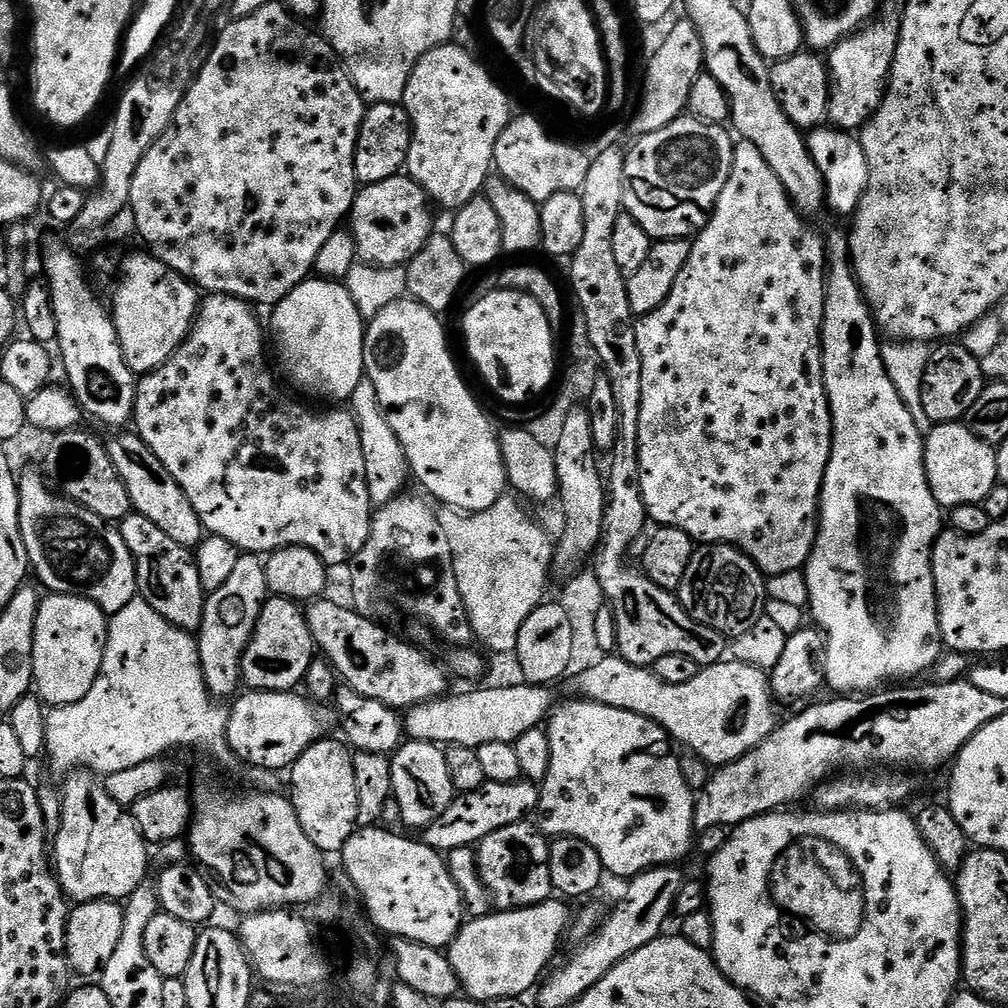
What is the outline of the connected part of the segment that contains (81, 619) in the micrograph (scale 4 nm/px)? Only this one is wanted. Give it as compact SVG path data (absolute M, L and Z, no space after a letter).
M48 594L41 599L34 626L32 678L35 691L45 705L73 704L86 698L90 686L100 677L108 622L109 617L98 605L81 596Z

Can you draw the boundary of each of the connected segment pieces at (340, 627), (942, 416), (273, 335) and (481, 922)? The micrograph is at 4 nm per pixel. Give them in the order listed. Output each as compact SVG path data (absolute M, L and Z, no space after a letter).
M323 598L311 601L307 605L306 615L312 641L316 643L323 659L332 665L337 677L357 694L377 700L395 710L407 710L416 704L424 704L428 700L438 700L449 691L450 676L441 665L440 669L426 653L407 644L404 640L399 640L394 633L387 632L380 624L375 624L375 619L360 616L359 613L350 609L334 606Z
M944 342L933 347L922 378L922 407L933 426L955 424L978 402L986 383L980 360L960 342Z
M323 278L303 280L286 298L282 298L271 309L272 332L270 328L270 348L276 351L276 360L284 371L284 376L300 392L317 396L320 400L351 401L358 382L364 374L364 329L365 317L361 316L354 298L350 298L343 283Z
M560 898L543 900L529 908L492 910L487 916L469 919L446 949L450 966L460 979L460 987L473 1000L508 1000L541 983L548 963L570 928L570 912Z

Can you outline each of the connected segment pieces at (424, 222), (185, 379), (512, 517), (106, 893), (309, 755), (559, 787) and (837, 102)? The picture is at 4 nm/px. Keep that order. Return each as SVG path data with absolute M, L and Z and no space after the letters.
M407 174L391 176L386 178L386 182L377 184L365 184L356 193L356 201L352 204L350 213L350 231L352 238L356 243L357 257L363 263L373 264L379 268L403 268L426 246L429 236L434 231L432 225L432 212L428 196L424 193L423 188L419 188L412 177Z
M205 295L200 301L191 334L178 346L176 353L161 368L148 372L137 379L136 401L134 402L134 425L136 424L137 428L135 431L144 441L146 447L156 455L158 462L162 462L162 466L166 466L166 470L174 478L174 482L178 482L178 486L184 491L186 498L190 498L190 506L194 506L194 510L200 515L200 522L204 525L205 533L218 538L226 538L226 542L230 542L234 547L240 549L241 553L244 553L238 558L230 578L226 578L226 583L218 586L218 590L207 593L198 633L200 669L204 675L208 692L220 702L235 697L241 691L242 654L254 634L258 614L270 595L264 573L264 560L261 557L248 556L248 552L271 554L278 551L279 548L305 548L306 550L314 550L314 554L318 554L318 558L322 558L325 565L347 564L355 561L356 557L360 555L360 551L366 546L374 515L374 505L366 482L366 458L362 458L362 438L358 434L358 426L351 411L311 412L306 405L284 396L283 390L276 385L276 380L272 377L271 370L268 369L267 358L264 357L264 348L266 352L265 329L264 332L260 329L260 320L251 311L255 312L245 301L237 300L234 296Z
M505 494L498 502L494 502L494 506L490 506L490 510L462 514L458 508L448 508L447 511L436 512L438 522L448 529L452 563L450 570L457 579L465 614L475 639L481 640L488 647L489 653L515 653L519 630L531 612L545 599L544 586L550 581L553 541L548 541L547 534L524 513L523 506L525 507L519 499Z
M80 770L69 775L67 780L68 785L64 788L64 801L59 801L58 804L60 829L54 838L54 871L60 879L60 888L69 901L76 904L85 904L95 900L124 902L149 879L149 845L136 825L135 816L125 805L114 802L114 798L106 794L97 773Z
M325 738L310 745L290 769L290 799L306 838L325 854L339 854L358 827L358 785L354 783L353 753L343 739Z
M579 698L569 699L569 704L561 703L559 707L551 713L546 724L546 731L550 738L550 770L546 778L539 785L540 807L538 809L538 827L545 837L559 838L562 836L573 836L579 840L585 840L588 844L598 850L598 854L604 863L605 873L616 876L626 876L633 878L639 872L645 872L647 868L659 868L661 866L672 866L680 860L688 851L694 848L694 792L688 788L686 779L683 777L681 768L681 757L659 756L656 752L651 752L655 744L660 744L666 740L666 733L663 728L659 728L653 720L642 718L630 710L618 710L614 706L602 706L593 700L582 700Z
M895 15L882 16L865 24L852 36L839 40L827 53L830 87L826 120L833 128L839 130L863 128L876 113L878 105L884 101L884 92L888 88L888 76L892 72L896 53L896 43L900 37L900 21Z

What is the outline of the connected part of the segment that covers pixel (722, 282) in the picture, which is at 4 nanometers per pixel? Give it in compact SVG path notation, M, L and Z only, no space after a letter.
M740 140L732 150L730 178L718 194L708 225L694 238L690 258L670 290L670 298L650 314L635 321L638 354L642 358L642 406L638 410L638 466L640 493L649 521L663 527L676 527L701 545L727 544L740 549L755 562L765 577L798 572L808 563L816 541L820 514L820 491L826 466L832 453L832 415L824 385L820 331L824 325L824 285L826 257L823 235L819 236L804 220L786 194L778 174L766 166L766 158L758 154L758 146Z

